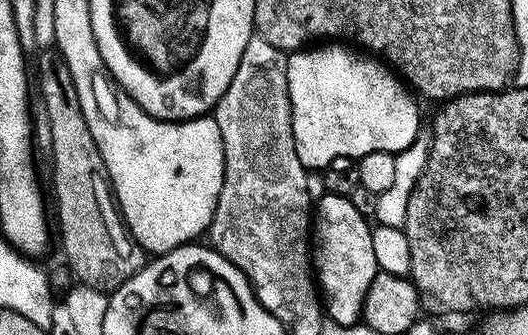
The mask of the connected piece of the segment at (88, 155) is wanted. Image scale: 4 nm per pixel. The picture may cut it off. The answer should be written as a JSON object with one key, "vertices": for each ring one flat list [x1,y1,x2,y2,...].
{"vertices":[[46,51,41,54,42,58,38,61,38,77,36,73,36,89,43,93,44,101,46,103,46,113,44,113,45,120,50,123,50,144,48,152,54,156,54,197,58,200,58,221,56,217,56,225,62,228,62,249,66,252,66,261,70,264,70,269,79,278,77,279,81,284,87,285,90,289,95,289,107,295,113,295,118,292,120,287,124,287,124,283,130,280,145,269,148,264,148,254,141,245,137,244,130,235,130,230,126,227,126,222,116,204,116,198,112,192,112,186,108,180,106,172,106,164,100,155,100,151,96,147,96,139,92,139,92,131,88,128,88,119,84,119,84,107,80,107,80,91,76,91,76,83,72,79,72,71,68,71,68,63,63,59,62,54,57,51]]}

